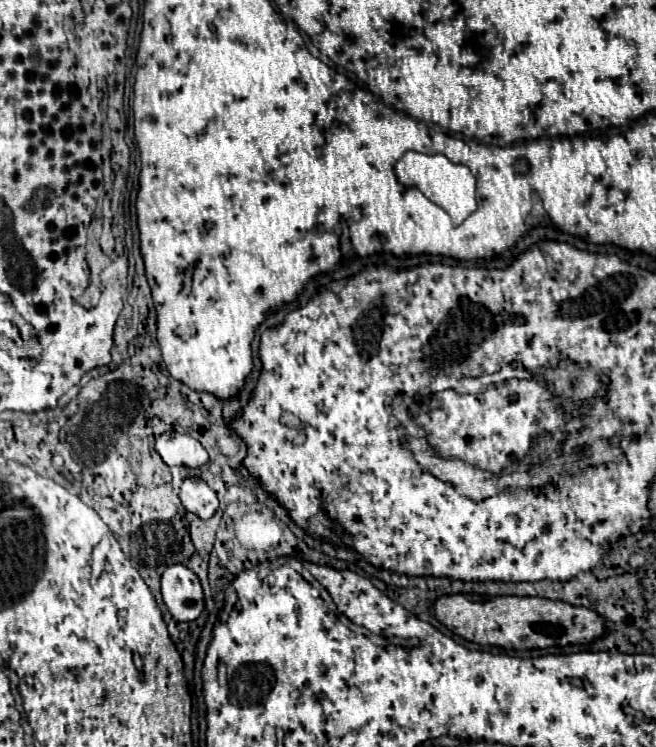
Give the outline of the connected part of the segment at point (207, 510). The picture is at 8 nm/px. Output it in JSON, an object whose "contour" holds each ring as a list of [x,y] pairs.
{"contour":[[[189,476],[183,480],[181,490],[179,490],[179,498],[181,498],[181,504],[189,512],[197,514],[203,520],[211,518],[217,512],[215,492],[205,482],[201,482],[201,478],[197,478],[197,476]]]}

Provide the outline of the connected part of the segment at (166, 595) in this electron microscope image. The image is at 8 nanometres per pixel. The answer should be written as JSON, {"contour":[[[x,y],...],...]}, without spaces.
{"contour":[[[173,564],[163,572],[161,596],[171,616],[179,622],[195,620],[205,608],[199,578],[183,564]]]}

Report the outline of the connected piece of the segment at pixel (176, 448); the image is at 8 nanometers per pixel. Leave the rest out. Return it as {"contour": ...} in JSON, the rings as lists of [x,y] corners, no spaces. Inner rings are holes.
{"contour":[[[179,432],[161,434],[155,448],[167,466],[181,464],[189,468],[199,468],[209,462],[207,450],[195,438],[179,434]]]}

